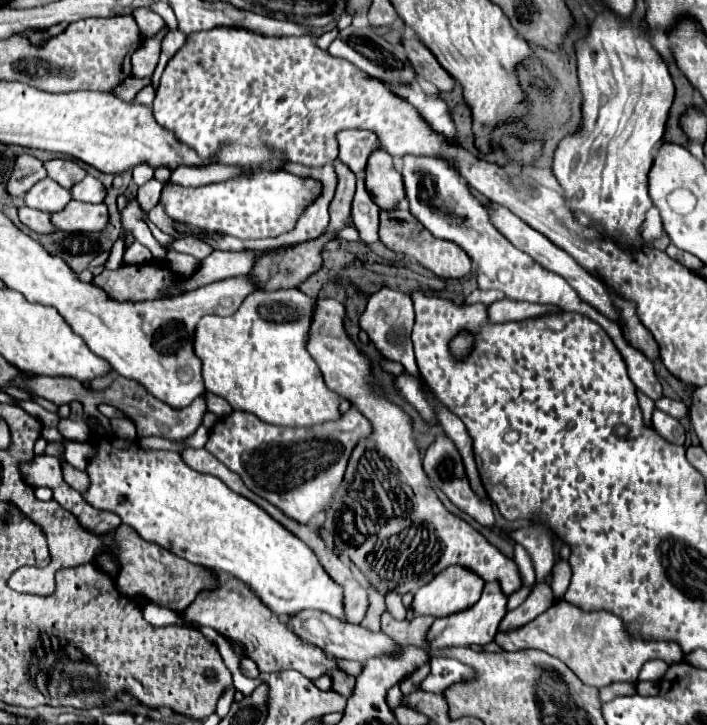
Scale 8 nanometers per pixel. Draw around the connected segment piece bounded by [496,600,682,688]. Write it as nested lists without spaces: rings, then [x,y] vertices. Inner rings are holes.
[[[566,600],[554,602],[544,614],[518,630],[500,632],[496,636],[496,644],[510,652],[524,648],[548,652],[550,656],[560,658],[586,686],[594,688],[604,688],[612,682],[636,682],[642,664],[652,658],[660,658],[670,664],[682,662],[682,652],[678,652],[676,644],[646,644],[644,640],[626,640],[626,632],[622,632],[622,620],[608,616],[608,612],[582,612],[580,608],[566,604]]]

